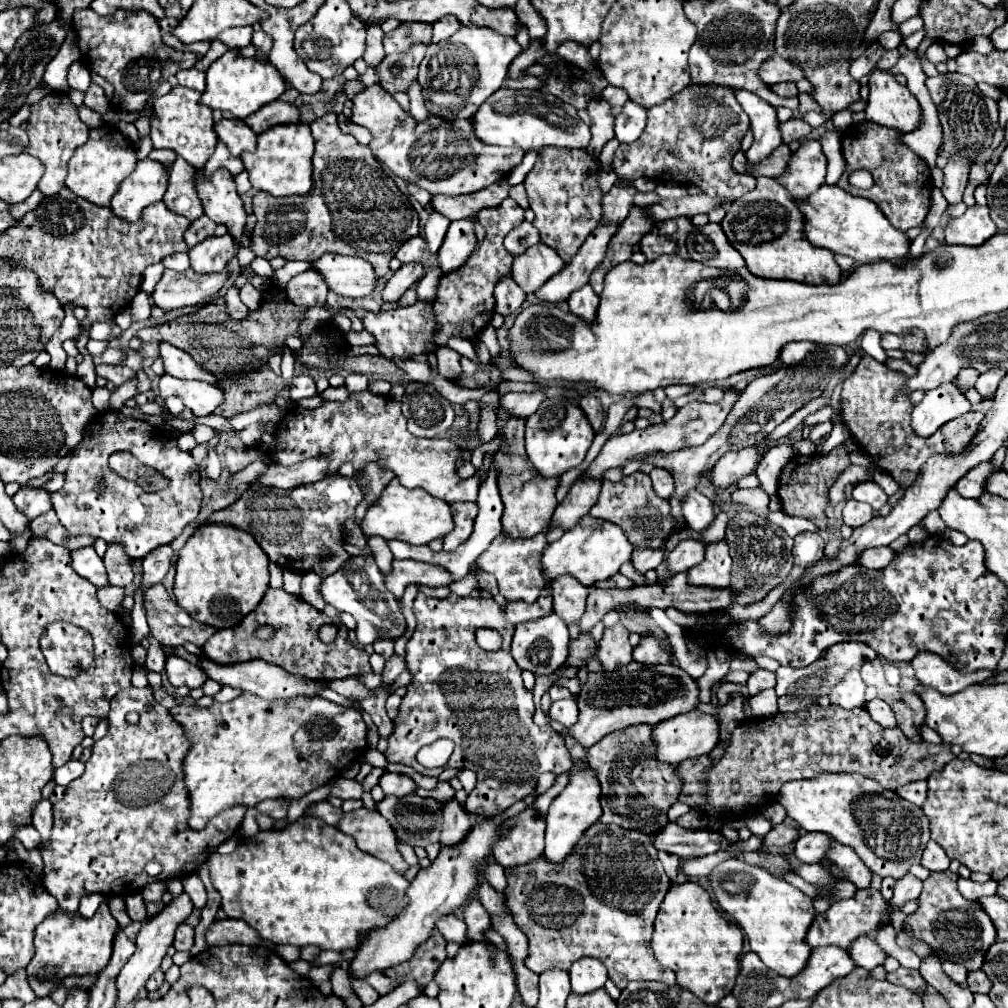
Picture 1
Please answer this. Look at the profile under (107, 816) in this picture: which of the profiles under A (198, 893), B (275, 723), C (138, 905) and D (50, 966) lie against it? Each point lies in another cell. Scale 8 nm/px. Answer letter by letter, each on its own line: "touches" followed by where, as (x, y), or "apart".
A: touches (189, 874)
B: touches (185, 783)
C: touches (132, 893)
D: touches (67, 912)

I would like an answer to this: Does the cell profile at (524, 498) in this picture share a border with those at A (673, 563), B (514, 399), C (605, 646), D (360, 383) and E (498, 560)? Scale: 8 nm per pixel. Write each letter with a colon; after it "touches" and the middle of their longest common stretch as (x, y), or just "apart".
A: apart
B: touches (518, 416)
C: apart
D: apart
E: touches (523, 537)

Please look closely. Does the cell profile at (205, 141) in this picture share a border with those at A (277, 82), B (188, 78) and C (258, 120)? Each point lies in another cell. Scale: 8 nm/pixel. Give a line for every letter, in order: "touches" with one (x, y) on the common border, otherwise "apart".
A: touches (204, 104)
B: touches (190, 87)
C: apart

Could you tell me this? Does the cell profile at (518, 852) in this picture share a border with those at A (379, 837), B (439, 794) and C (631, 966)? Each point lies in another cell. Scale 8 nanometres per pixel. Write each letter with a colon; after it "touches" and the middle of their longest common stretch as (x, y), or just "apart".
A: apart
B: apart
C: touches (525, 863)

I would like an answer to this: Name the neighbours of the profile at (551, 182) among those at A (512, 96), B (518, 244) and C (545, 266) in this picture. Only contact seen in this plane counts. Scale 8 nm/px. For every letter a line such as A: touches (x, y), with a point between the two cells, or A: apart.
A: touches (561, 148)
B: touches (537, 230)
C: touches (554, 249)

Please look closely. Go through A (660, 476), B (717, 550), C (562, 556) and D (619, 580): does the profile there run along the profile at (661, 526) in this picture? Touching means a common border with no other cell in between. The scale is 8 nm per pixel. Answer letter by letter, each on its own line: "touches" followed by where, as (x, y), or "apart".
A: touches (654, 489)
B: apart
C: touches (616, 525)
D: apart

